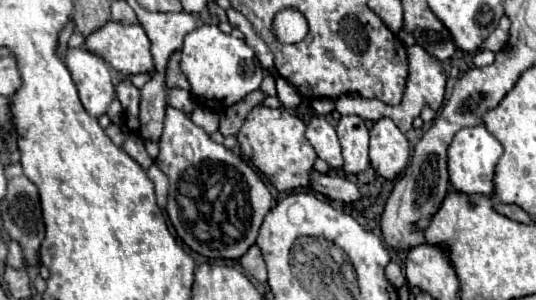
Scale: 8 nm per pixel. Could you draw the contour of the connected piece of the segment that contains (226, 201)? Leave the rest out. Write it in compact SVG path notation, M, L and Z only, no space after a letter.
M168 106L164 118L164 132L160 138L160 154L156 166L168 176L170 180L170 194L166 212L170 216L172 226L176 228L178 236L198 254L206 258L230 258L238 260L258 236L258 230L264 222L264 216L272 208L272 194L262 182L262 178L234 152L210 140L210 136L196 126L188 114L180 112L178 108Z

